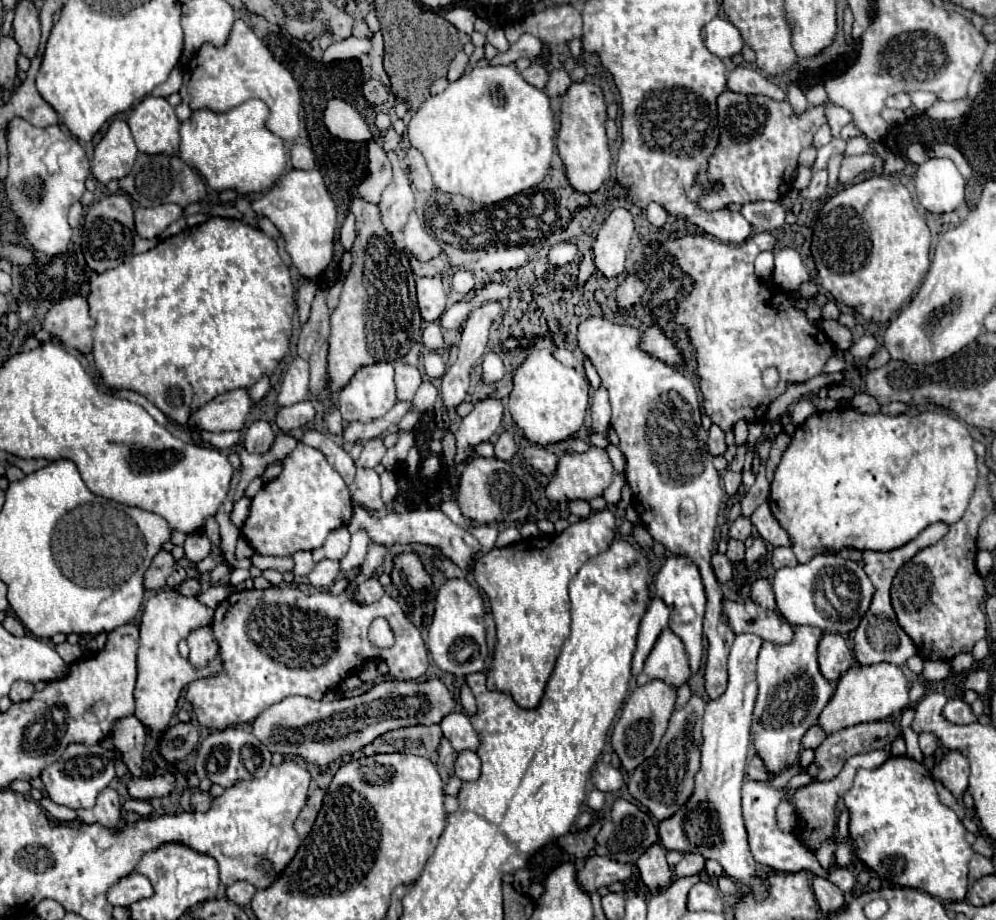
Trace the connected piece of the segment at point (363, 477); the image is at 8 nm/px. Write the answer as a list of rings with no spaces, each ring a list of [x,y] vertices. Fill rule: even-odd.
[[[358,467],[358,473],[356,473],[356,479],[354,483],[350,485],[350,493],[352,493],[352,499],[354,503],[360,503],[368,509],[382,509],[384,503],[382,503],[382,487],[380,487],[380,479],[378,479],[378,473],[374,469],[366,469],[366,467]]]

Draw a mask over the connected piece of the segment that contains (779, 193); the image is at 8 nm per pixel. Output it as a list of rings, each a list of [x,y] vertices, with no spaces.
[[[732,91],[720,95],[718,119],[720,145],[710,157],[710,169],[696,177],[700,185],[710,185],[714,181],[722,183],[718,193],[710,193],[698,201],[706,211],[732,203],[746,205],[782,199],[792,189],[792,175],[798,167],[800,151],[812,145],[814,131],[826,123],[822,107],[812,107],[802,117],[796,117],[788,101],[772,101],[762,95],[738,95]]]

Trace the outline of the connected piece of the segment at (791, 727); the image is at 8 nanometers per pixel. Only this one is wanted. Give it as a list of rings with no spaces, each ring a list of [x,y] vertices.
[[[796,627],[796,639],[788,645],[774,645],[774,643],[764,643],[758,655],[758,699],[754,707],[754,717],[752,717],[752,737],[754,737],[754,749],[758,757],[764,763],[766,773],[780,773],[786,767],[792,767],[800,759],[800,739],[804,733],[814,725],[818,719],[820,711],[826,707],[826,703],[832,697],[832,685],[822,677],[818,669],[818,639],[822,637],[822,631],[818,627]]]

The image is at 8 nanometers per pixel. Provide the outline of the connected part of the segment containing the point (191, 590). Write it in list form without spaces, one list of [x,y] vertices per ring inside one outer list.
[[[186,579],[180,587],[178,587],[178,593],[184,595],[184,597],[194,597],[200,593],[200,581],[196,579]]]

